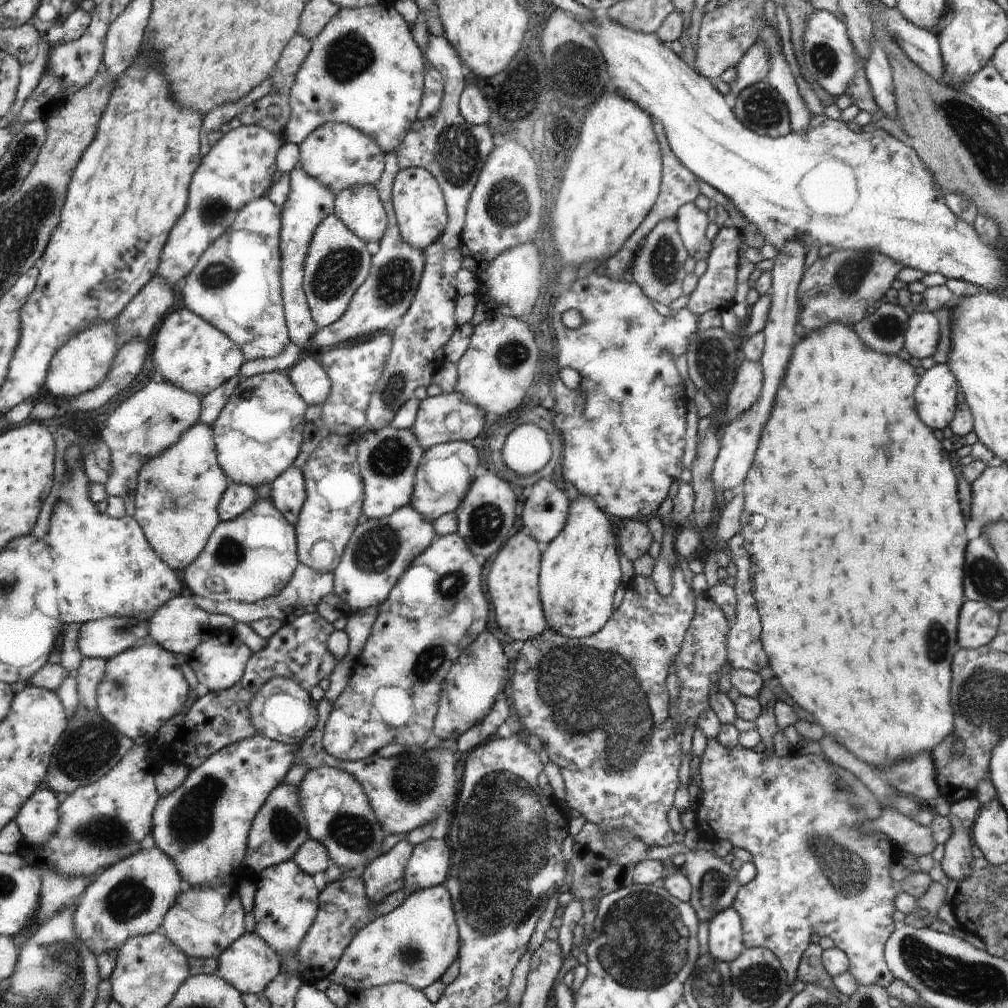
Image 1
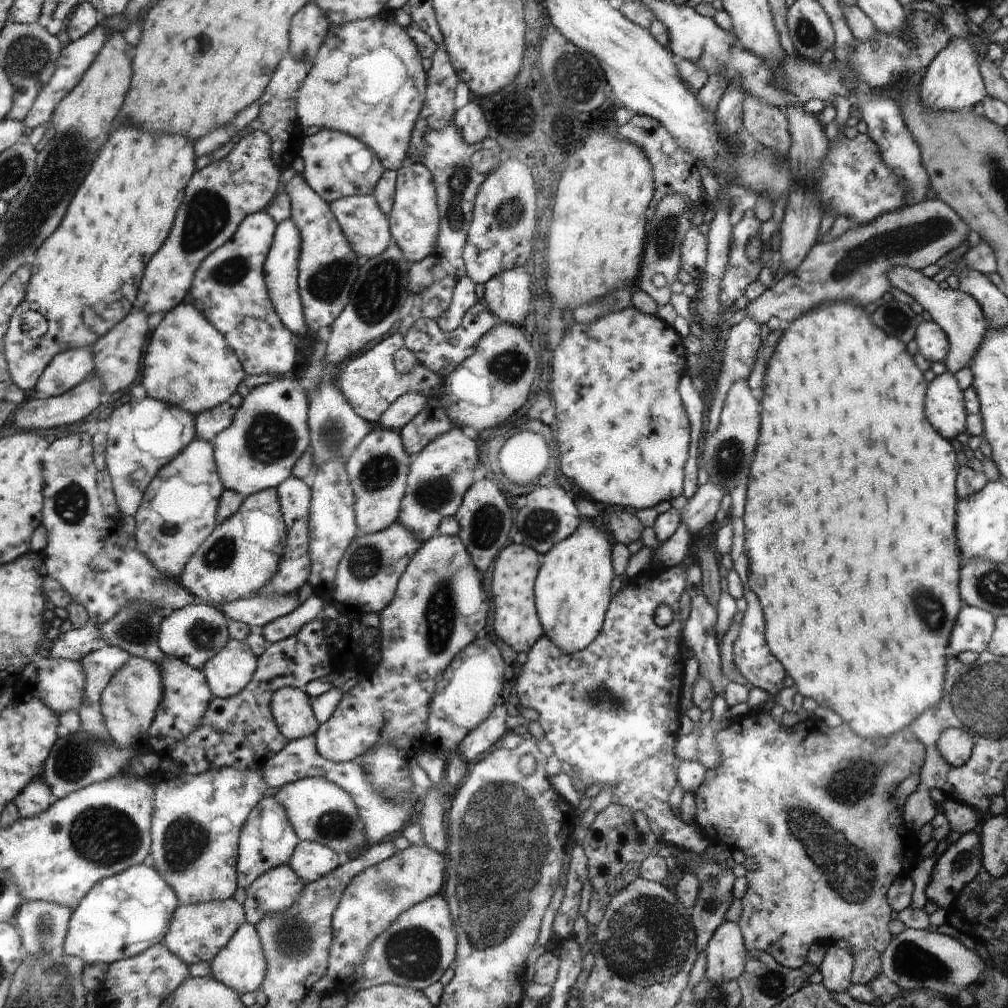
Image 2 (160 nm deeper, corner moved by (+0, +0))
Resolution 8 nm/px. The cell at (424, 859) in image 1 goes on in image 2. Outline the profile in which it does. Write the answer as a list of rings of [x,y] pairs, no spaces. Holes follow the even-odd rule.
[[[412,845],[396,851],[389,859],[375,864],[357,874],[334,915],[333,927],[336,936],[328,960],[328,972],[313,988],[319,997],[328,990],[328,980],[348,978],[364,963],[366,951],[398,916],[415,904],[439,894],[444,886],[444,860],[434,849]]]

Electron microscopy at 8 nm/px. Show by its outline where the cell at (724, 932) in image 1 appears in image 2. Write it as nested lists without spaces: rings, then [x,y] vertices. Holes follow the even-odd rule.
[[[725,920],[705,948],[705,976],[717,983],[737,980],[744,972],[747,952],[745,940],[740,934],[740,924]]]

